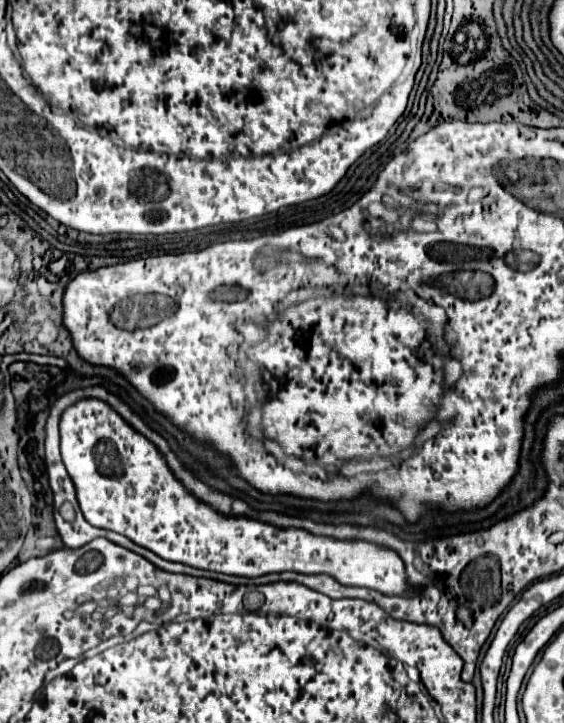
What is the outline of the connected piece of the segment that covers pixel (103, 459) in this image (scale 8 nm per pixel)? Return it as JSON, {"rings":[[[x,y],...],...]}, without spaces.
{"rings":[[[83,399],[77,405],[65,409],[61,417],[61,455],[67,473],[75,485],[77,501],[85,519],[93,527],[111,529],[129,537],[133,543],[157,553],[167,561],[241,577],[259,577],[281,571],[297,571],[307,575],[325,573],[337,579],[341,585],[377,589],[385,595],[411,597],[417,593],[407,585],[403,563],[399,555],[391,549],[377,547],[365,541],[333,541],[329,537],[317,537],[301,529],[277,529],[273,525],[259,523],[247,517],[219,515],[209,505],[189,495],[187,489],[173,477],[157,447],[143,435],[139,435],[133,427],[129,427],[107,403],[99,399]]]}

